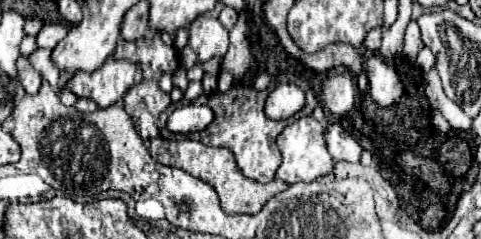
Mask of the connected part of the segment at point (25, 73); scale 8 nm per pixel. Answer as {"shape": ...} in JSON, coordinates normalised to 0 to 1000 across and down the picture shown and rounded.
{"shape":[[[42,234],[42,243],[33,251],[33,285],[37,285],[37,335],[42,335],[42,351],[50,360],[50,377],[54,377],[58,393],[75,393],[83,343],[87,343],[87,326],[83,326],[83,310],[62,276],[58,243],[54,243],[54,234]]]}

